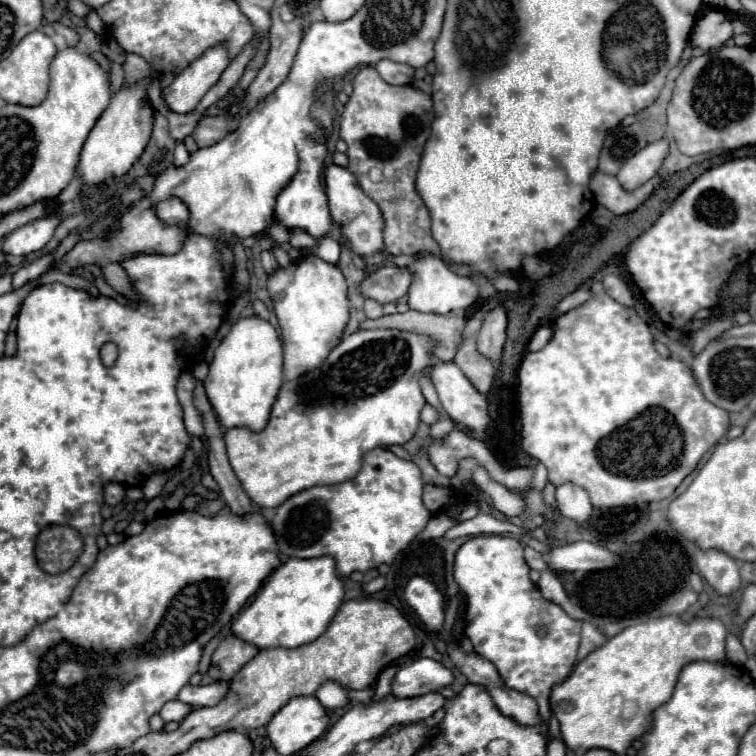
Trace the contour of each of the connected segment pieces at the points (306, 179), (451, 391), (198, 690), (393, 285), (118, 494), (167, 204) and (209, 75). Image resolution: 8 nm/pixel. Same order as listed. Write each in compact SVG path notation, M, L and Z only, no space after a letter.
M301 140L297 150L301 156L299 170L293 176L293 180L277 196L275 220L279 220L287 230L301 228L301 230L309 232L313 238L321 238L329 232L329 226L331 226L327 196L325 196L325 190L321 186L321 168L323 168L323 160L325 160L325 144L315 142L315 140Z
M439 362L431 366L431 382L437 390L443 410L451 420L461 422L475 432L485 432L487 428L487 398L481 396L467 376L457 368L455 362Z
M215 682L209 686L183 686L179 692L181 702L193 706L193 708L201 708L201 706L213 706L217 704L223 696L227 694L227 684L225 682Z
M381 266L363 278L363 282L359 284L359 292L363 298L387 304L397 302L401 296L405 296L409 284L411 284L411 272L407 268Z
M107 482L103 486L103 492L105 492L105 504L109 504L109 506L119 504L123 500L123 496L125 496L125 488L121 484L117 484L117 482Z
M173 198L157 204L157 216L169 224L185 224L189 218L189 210L181 200Z
M223 44L209 48L201 58L189 64L175 80L163 90L163 100L169 110L177 114L189 114L197 108L205 92L217 84L221 72L227 68L229 58Z

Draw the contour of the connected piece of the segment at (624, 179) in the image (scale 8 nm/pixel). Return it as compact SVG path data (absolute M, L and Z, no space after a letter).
M665 140L653 142L653 144L645 146L641 152L633 154L617 174L617 180L623 186L623 190L635 190L635 188L643 186L647 180L651 180L657 174L659 166L663 164L667 154L669 154L669 150L667 150Z

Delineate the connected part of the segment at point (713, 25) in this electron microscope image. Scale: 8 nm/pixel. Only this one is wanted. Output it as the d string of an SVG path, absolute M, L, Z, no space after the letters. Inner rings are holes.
M711 10L697 20L691 32L691 44L701 50L721 48L733 36L733 28L723 10Z

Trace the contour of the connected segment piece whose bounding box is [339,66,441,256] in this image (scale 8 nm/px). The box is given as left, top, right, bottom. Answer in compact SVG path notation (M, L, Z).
M365 66L353 80L353 94L341 114L339 134L347 142L347 170L357 178L363 192L379 206L385 222L383 240L389 254L439 254L431 238L431 222L415 190L415 174L423 146L431 132L431 96L413 86L391 86L383 82L373 66Z

